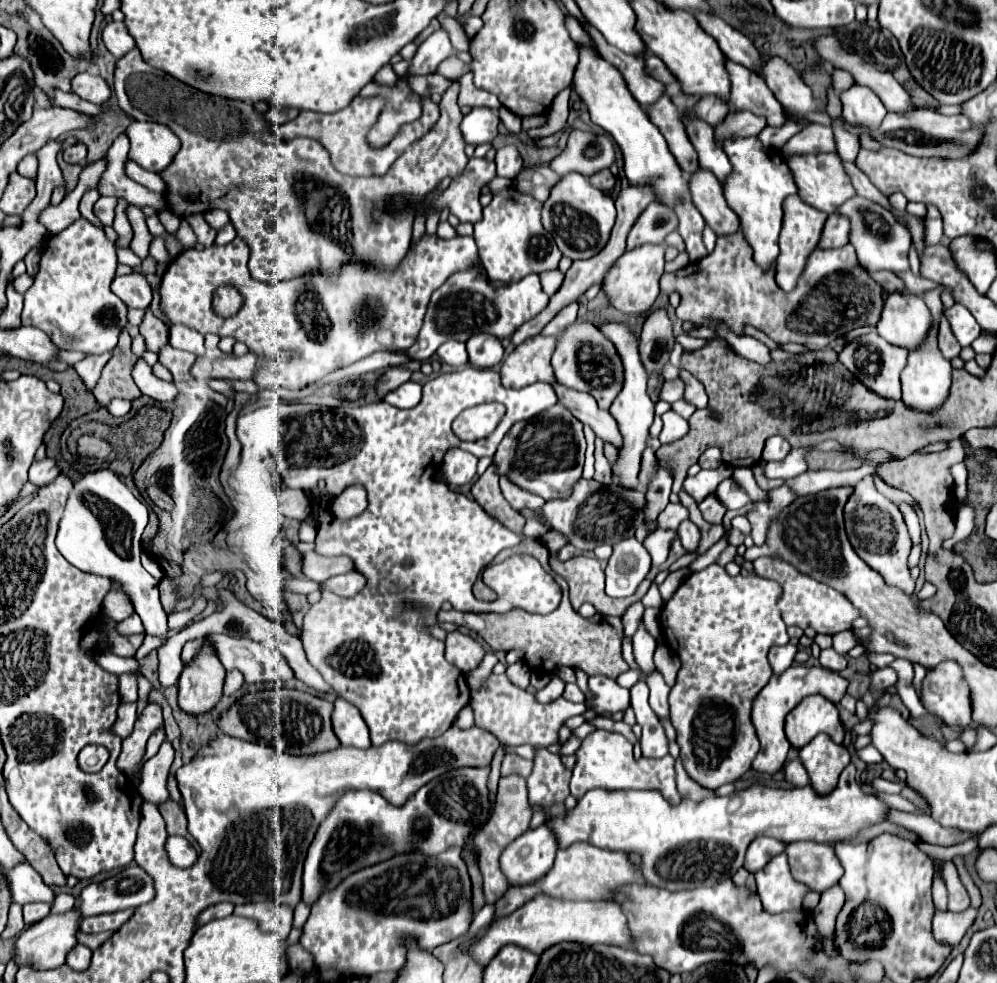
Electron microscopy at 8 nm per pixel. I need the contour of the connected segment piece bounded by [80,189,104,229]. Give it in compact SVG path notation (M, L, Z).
M92 189L92 191L88 191L84 197L82 197L82 201L80 201L80 213L82 213L82 217L86 219L86 221L90 221L92 225L96 225L98 229L104 229L104 223L94 215L94 211L92 211L92 207L94 207L94 203L98 201L98 191L96 189Z

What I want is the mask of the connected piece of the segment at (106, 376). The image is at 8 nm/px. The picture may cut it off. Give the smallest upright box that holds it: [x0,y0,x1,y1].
[92,327,142,407]

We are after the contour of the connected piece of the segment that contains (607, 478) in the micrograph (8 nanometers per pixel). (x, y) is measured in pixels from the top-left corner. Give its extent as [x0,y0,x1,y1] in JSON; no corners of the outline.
[594,437,612,485]

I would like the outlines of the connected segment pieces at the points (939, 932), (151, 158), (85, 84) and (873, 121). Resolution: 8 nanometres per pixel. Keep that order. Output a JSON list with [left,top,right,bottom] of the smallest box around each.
[[932,907,978,945],[126,121,180,173],[72,73,112,103],[840,85,886,127]]

